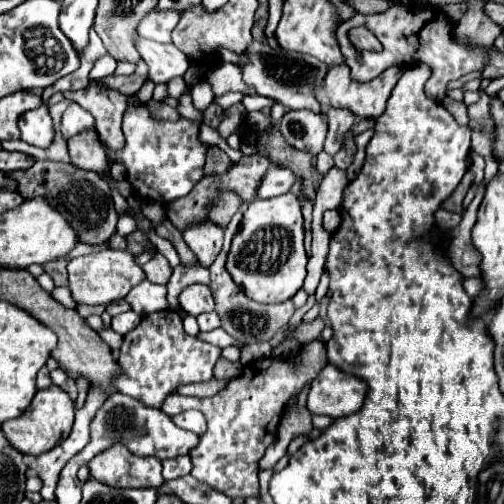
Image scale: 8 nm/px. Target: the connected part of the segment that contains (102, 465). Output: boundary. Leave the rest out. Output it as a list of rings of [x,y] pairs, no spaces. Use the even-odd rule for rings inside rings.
[[[110,447],[90,463],[90,475],[110,487],[160,487],[162,463],[154,457],[136,457],[126,447]]]

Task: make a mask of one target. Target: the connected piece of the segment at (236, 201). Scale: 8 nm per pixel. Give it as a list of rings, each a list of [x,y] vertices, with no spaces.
[[[220,191],[216,203],[214,203],[212,207],[208,207],[208,209],[210,209],[210,211],[208,211],[208,217],[210,217],[214,223],[226,227],[228,219],[230,219],[240,207],[242,207],[242,199],[238,197],[238,193]]]

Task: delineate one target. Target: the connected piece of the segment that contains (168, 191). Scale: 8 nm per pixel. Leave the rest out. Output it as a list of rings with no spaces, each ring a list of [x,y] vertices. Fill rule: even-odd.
[[[144,105],[130,109],[122,123],[126,145],[122,151],[108,151],[110,161],[122,161],[126,165],[126,177],[132,183],[134,195],[140,201],[170,203],[184,197],[204,177],[204,155],[206,145],[198,139],[198,123],[180,119],[180,123],[154,121]]]

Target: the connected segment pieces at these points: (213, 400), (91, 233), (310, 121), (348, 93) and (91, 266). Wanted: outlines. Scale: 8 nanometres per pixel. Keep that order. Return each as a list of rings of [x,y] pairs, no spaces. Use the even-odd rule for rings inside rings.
[[[314,339],[290,357],[264,357],[244,365],[240,377],[232,379],[212,397],[200,399],[170,393],[162,403],[164,413],[178,415],[188,409],[196,409],[208,421],[208,431],[190,451],[192,475],[200,483],[222,491],[230,499],[258,497],[258,461],[262,459],[266,447],[276,441],[282,411],[286,403],[298,395],[304,385],[318,375],[318,371],[322,371],[324,365],[328,365],[326,347],[322,341]]]
[[[36,161],[32,169],[14,171],[12,175],[18,181],[18,193],[24,195],[24,199],[32,199],[38,195],[46,197],[72,223],[72,227],[76,227],[82,243],[96,245],[114,235],[118,213],[114,209],[110,187],[98,173],[78,169],[72,163]]]
[[[308,109],[288,111],[280,121],[280,133],[284,139],[302,151],[318,155],[326,139],[326,119]]]
[[[340,65],[340,67],[330,67],[328,69],[328,75],[324,79],[324,87],[316,87],[316,99],[320,99],[322,105],[330,105],[330,107],[346,107],[350,111],[354,111],[356,115],[360,117],[380,117],[384,113],[384,107],[386,107],[386,101],[394,89],[394,85],[398,83],[398,79],[402,77],[402,71],[406,67],[402,65],[394,65],[394,67],[388,67],[382,75],[378,75],[376,79],[372,81],[366,81],[366,83],[358,83],[352,79],[350,75],[350,67],[346,65]]]
[[[102,249],[98,253],[74,257],[68,263],[68,271],[70,271],[72,297],[78,303],[88,303],[88,305],[96,305],[96,303],[106,305],[116,299],[122,299],[128,295],[128,291],[132,287],[136,287],[138,283],[142,283],[146,279],[146,273],[136,263],[136,255],[122,251],[122,249]]]

